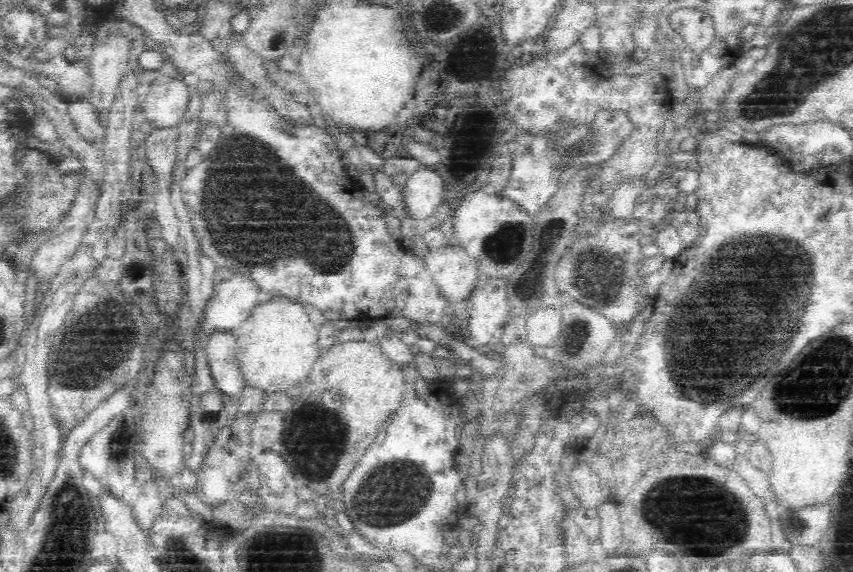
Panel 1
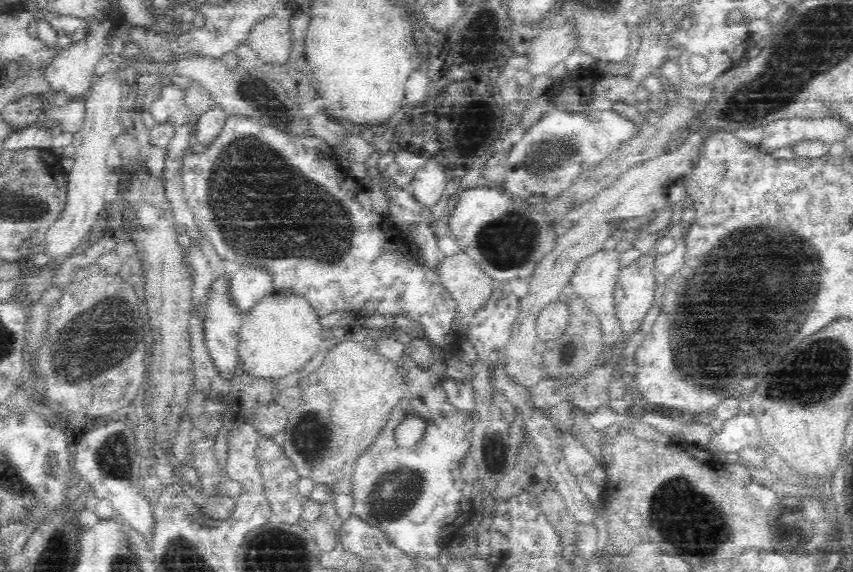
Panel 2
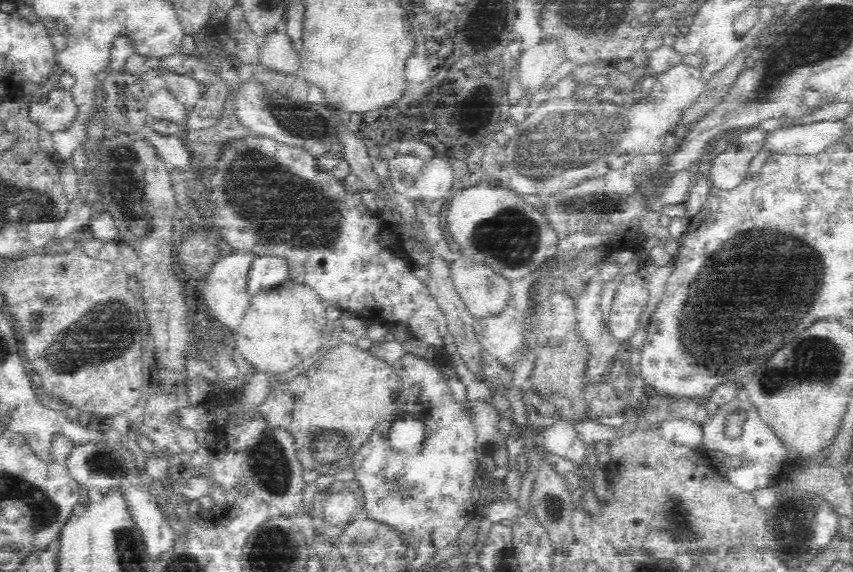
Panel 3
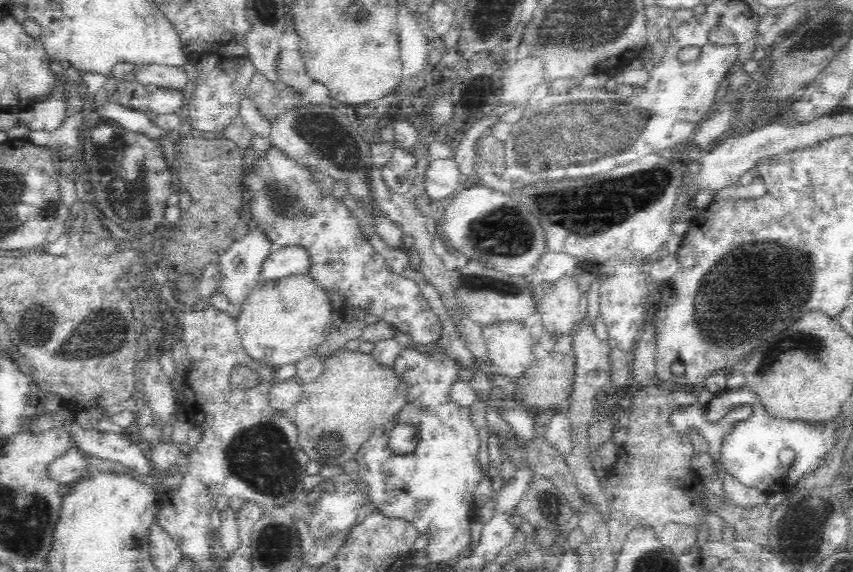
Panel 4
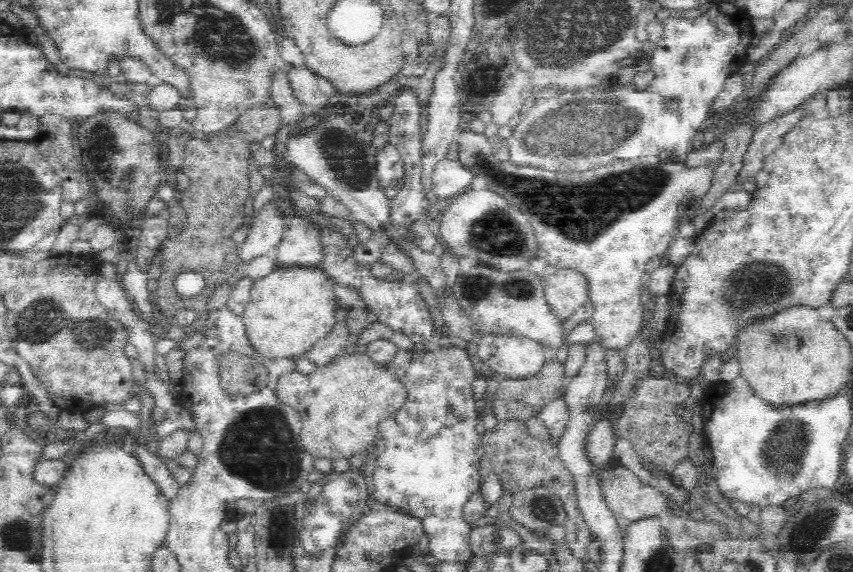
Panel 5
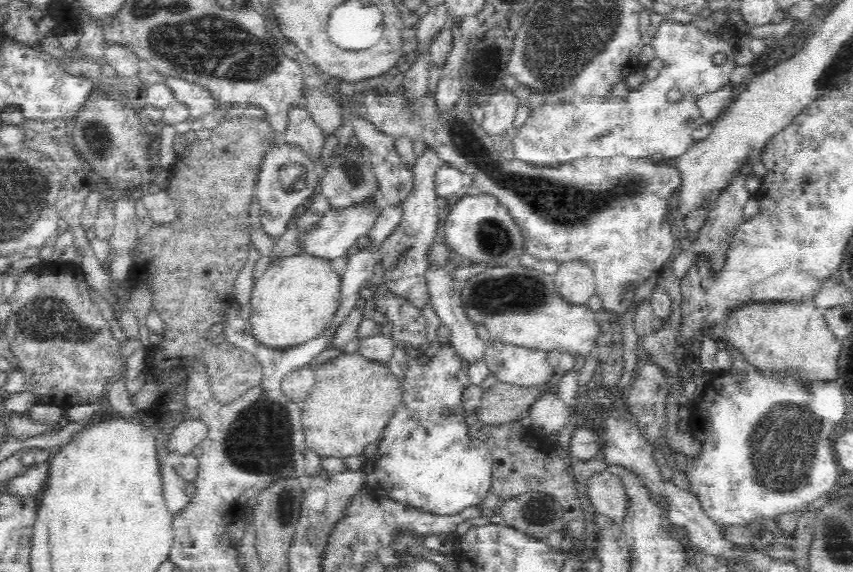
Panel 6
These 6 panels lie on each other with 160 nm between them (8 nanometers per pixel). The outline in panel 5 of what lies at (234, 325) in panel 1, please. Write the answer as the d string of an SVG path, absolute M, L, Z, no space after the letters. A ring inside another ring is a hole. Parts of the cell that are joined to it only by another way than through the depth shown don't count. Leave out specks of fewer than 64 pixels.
M294 219L276 249L274 269L316 267L322 260L320 233L306 220Z

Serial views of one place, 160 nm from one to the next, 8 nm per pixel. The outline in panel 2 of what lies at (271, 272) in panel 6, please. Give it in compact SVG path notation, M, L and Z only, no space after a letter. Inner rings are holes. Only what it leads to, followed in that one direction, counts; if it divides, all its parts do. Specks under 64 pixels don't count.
M300 295L266 296L244 316L237 354L241 372L254 378L278 380L302 371L320 346L320 324L310 303Z

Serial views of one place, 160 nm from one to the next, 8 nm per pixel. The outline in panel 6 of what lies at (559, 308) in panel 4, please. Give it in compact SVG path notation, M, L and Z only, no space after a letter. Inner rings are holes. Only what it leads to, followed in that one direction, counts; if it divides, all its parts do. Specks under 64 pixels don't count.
M580 261L560 264L553 285L555 293L570 306L584 306L594 296L594 274Z

